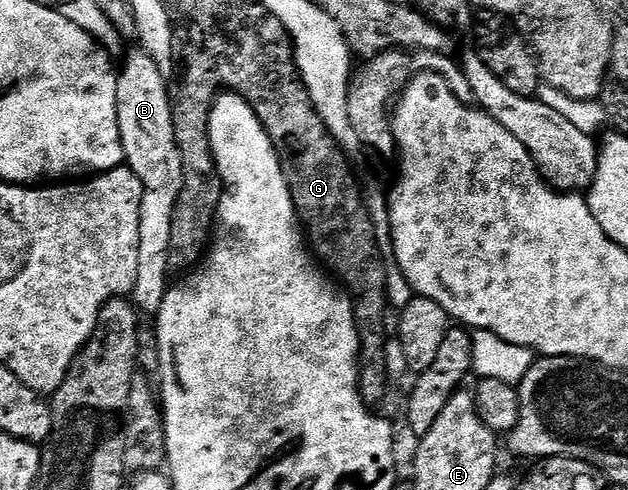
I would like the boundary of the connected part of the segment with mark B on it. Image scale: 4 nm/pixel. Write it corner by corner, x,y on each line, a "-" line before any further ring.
135,49
124,56
125,64
117,71
117,124
119,137
125,150
125,163
139,177
143,187
143,197
139,205
139,274
135,276
135,285
131,292
131,302
142,316
156,316
163,305
163,297
168,293
171,280
171,268
167,261
167,249
171,247
171,217
183,189
185,166
183,157
179,157
179,145
175,141
175,125
169,104
170,88
165,87
165,79
157,68
157,63
148,50

